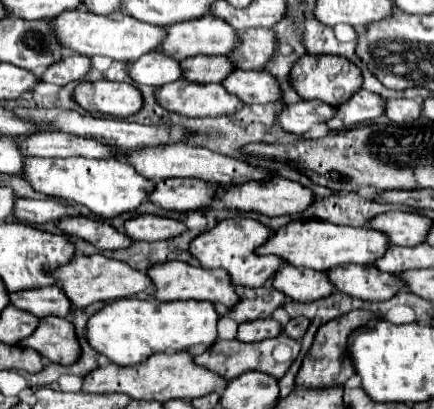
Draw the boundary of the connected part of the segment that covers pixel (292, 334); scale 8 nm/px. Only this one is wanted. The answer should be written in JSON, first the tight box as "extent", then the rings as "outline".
{"extent":[282,317,310,341],"outline":[[[296,317],[296,319],[290,319],[288,325],[284,325],[282,333],[288,335],[290,339],[294,339],[294,341],[300,341],[302,335],[306,333],[308,325],[310,325],[310,321],[306,321],[306,317]]]}

